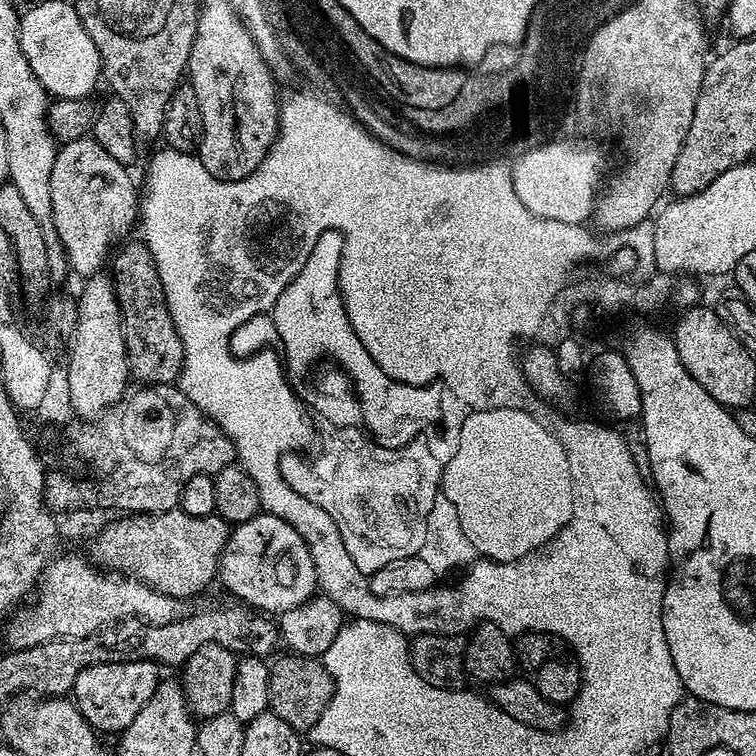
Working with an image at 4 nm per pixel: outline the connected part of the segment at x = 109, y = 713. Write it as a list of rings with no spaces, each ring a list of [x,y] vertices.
[[[110,658],[104,664],[92,664],[84,668],[74,682],[71,695],[74,703],[97,733],[119,734],[134,722],[138,710],[150,702],[154,690],[162,679],[161,665],[155,660],[143,658]]]

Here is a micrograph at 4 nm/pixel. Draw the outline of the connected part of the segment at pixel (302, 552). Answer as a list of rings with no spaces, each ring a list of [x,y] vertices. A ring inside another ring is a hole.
[[[261,514],[250,518],[246,522],[235,525],[228,533],[228,540],[224,543],[224,548],[220,551],[220,566],[218,569],[219,583],[224,583],[230,591],[233,592],[237,601],[243,602],[265,614],[279,614],[282,612],[289,612],[294,606],[298,606],[302,602],[312,599],[314,593],[318,588],[318,577],[316,574],[316,567],[314,566],[314,558],[310,554],[310,550],[306,546],[306,542],[302,538],[302,534],[298,534],[298,530],[294,530],[294,526],[290,526],[290,522],[286,522],[277,516],[269,516]]]

